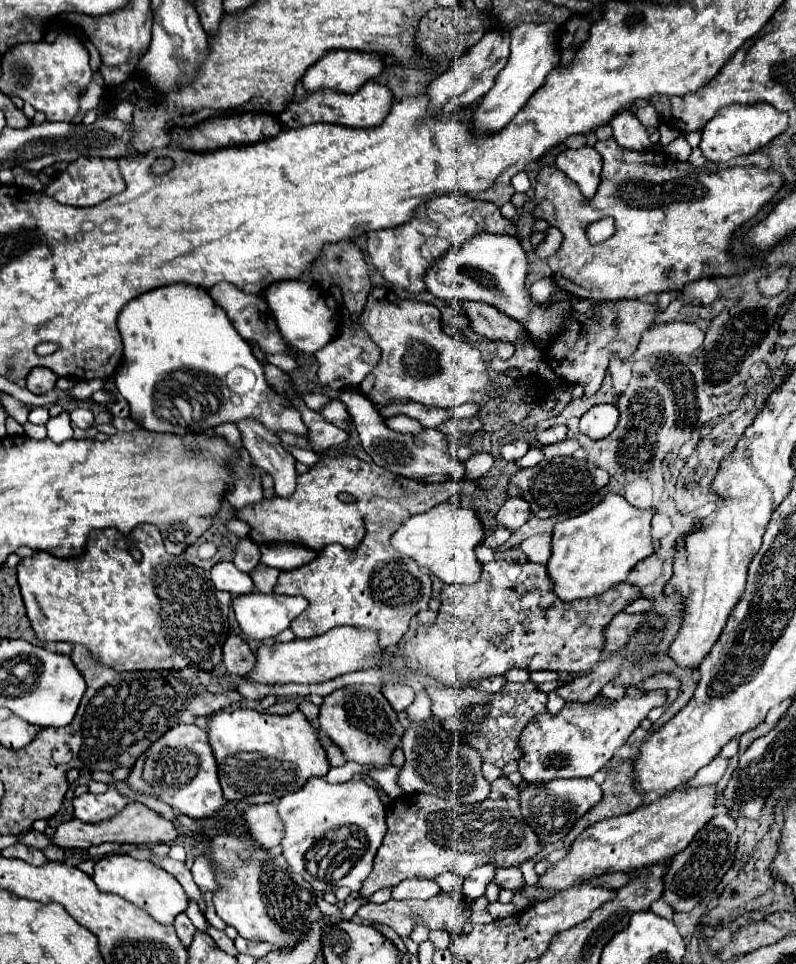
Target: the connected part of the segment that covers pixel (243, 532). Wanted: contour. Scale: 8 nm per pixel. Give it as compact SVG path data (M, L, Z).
M232 519L228 523L228 529L230 529L230 533L234 533L238 537L248 537L248 533L250 533L250 525L244 523L244 521L240 521L240 519Z

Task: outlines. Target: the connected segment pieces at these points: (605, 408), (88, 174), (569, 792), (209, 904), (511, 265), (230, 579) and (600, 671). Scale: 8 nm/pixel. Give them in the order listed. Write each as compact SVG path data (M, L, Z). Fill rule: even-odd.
M594 405L580 419L580 431L590 439L608 437L618 425L618 409L616 405Z
M80 157L78 161L70 163L68 169L54 175L54 179L48 183L48 197L62 205L74 205L74 207L92 207L96 203L102 203L104 199L124 191L124 181L118 171L118 163L114 159L96 159L96 157Z
M556 779L548 781L546 785L526 785L520 793L520 807L522 817L530 825L530 829L538 835L540 845L554 845L562 841L572 825L588 811L592 809L602 797L600 785L596 785L592 779Z
M206 893L204 895L204 899L206 901L206 907L207 907L206 912L205 912L205 917L211 926L213 926L219 930L225 930L227 925L216 914L216 911L215 911L213 902L212 902L212 896L213 896L212 893Z
M480 235L440 259L426 273L424 283L428 285L428 291L438 299L482 301L496 307L500 313L526 325L526 331L530 333L536 347L548 349L548 345L552 345L556 335L572 319L572 303L566 299L552 303L536 303L526 289L526 277L526 253L520 247L518 239Z
M222 561L222 563L216 563L212 569L210 569L210 579L212 583L216 585L216 589L220 591L228 591L232 593L234 597L238 595L248 595L248 593L254 593L256 587L250 579L248 573L236 569L232 563L228 561Z
M612 655L606 661L600 661L588 675L580 675L574 677L570 681L566 681L564 685L560 685L556 689L556 693L566 701L566 703L590 703L600 689L618 675L618 667L620 667L620 657Z

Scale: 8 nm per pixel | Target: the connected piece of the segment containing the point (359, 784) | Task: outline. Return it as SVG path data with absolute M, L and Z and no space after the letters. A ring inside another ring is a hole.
M312 777L300 791L288 793L278 803L278 815L284 825L284 837L280 841L282 855L286 857L290 869L302 875L306 881L314 881L306 871L306 853L316 841L324 839L326 833L334 829L348 829L352 833L350 839L340 843L340 869L320 869L316 883L322 883L322 891L328 887L350 887L352 891L360 891L364 879L372 871L372 861L382 845L386 833L386 809L374 787L368 787L364 781L346 781L332 785L324 777Z

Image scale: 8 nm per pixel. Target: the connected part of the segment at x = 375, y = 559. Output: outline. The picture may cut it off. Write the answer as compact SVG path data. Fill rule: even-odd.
M384 505L378 513L366 517L366 537L356 549L328 545L308 565L280 573L274 591L278 595L302 595L310 603L308 609L290 625L298 639L324 635L338 625L352 625L374 631L382 649L390 649L400 643L408 631L410 619L426 607L432 595L430 577L420 571L416 561L400 557L400 553L390 547L394 529L406 517L410 517L408 511L400 507L394 511L390 505Z

